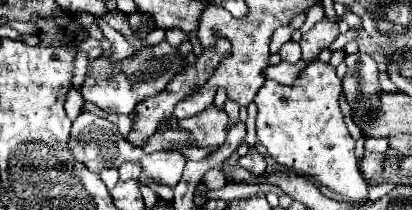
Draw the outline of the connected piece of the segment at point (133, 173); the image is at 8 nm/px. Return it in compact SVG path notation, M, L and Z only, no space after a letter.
M126 162L118 168L119 179L122 181L138 180L141 169L139 163Z

